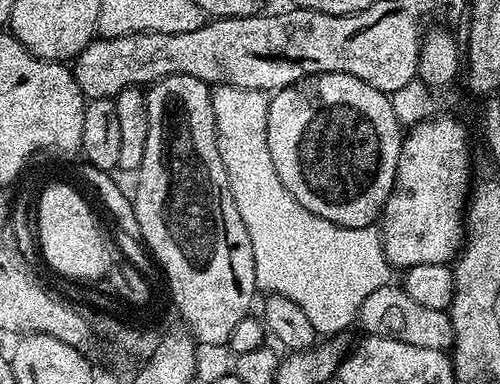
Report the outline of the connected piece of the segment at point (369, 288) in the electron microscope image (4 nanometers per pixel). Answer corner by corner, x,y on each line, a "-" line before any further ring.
218,85
212,89
218,151
222,155
222,167
226,167
226,179
230,183
238,215
242,215
242,223
246,223
246,231
250,235
256,288
265,294
285,297
298,303
298,307
306,311
306,319
310,319
317,334
340,335
351,321
353,324
357,320
366,295
389,284
390,266
384,254
384,241
380,238
379,228
367,225
351,229
345,225
336,225
333,221
306,211
306,207
302,207
302,203
298,203
298,199
294,199
294,195
286,191
286,187
278,179
278,171
274,171
274,159
270,159
269,100
269,94
263,89
233,85

